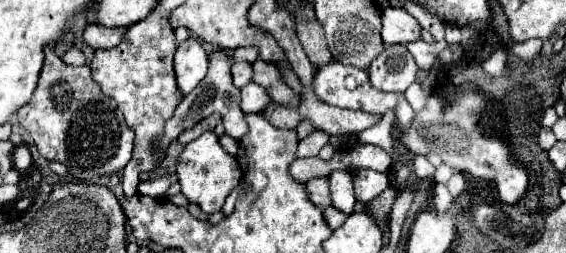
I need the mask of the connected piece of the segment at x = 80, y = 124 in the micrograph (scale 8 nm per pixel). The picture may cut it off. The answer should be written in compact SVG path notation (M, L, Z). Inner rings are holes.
M46 47L46 59L44 59L44 67L40 71L36 91L34 91L32 99L16 111L16 119L30 133L38 153L48 161L54 159L54 161L66 165L68 173L76 181L94 181L102 175L116 173L116 171L124 169L132 157L134 133L126 127L124 115L118 111L116 103L110 97L102 95L102 91L98 91L96 83L90 77L90 67L88 65L74 67L74 65L64 63L54 53L52 47Z

